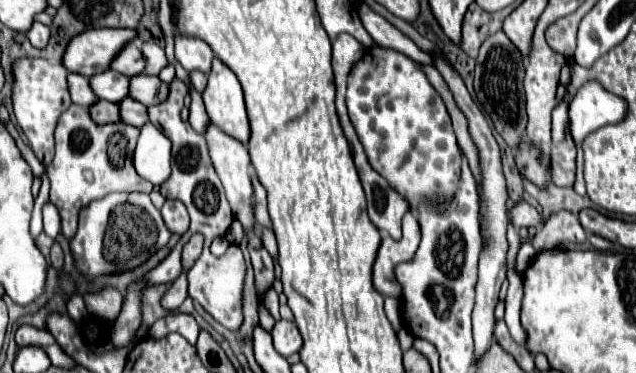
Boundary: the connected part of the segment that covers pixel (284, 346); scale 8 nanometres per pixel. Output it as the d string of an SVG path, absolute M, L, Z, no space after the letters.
M283 319L277 321L271 335L273 335L273 345L277 353L283 357L289 357L301 349L301 343L303 343L301 333L293 321L283 321Z

